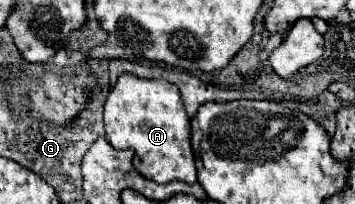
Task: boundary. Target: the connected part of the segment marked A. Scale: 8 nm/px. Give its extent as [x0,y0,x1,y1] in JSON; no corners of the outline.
[105,74,197,184]

